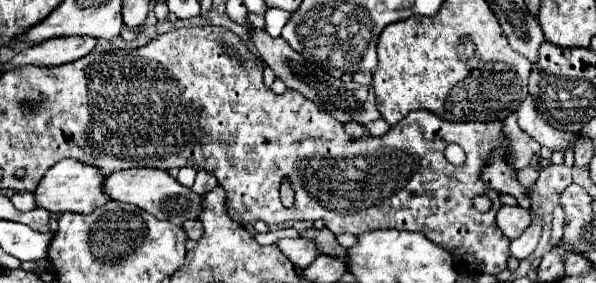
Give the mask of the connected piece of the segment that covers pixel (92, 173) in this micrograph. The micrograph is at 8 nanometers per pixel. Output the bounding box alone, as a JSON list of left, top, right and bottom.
[34,159,110,213]

